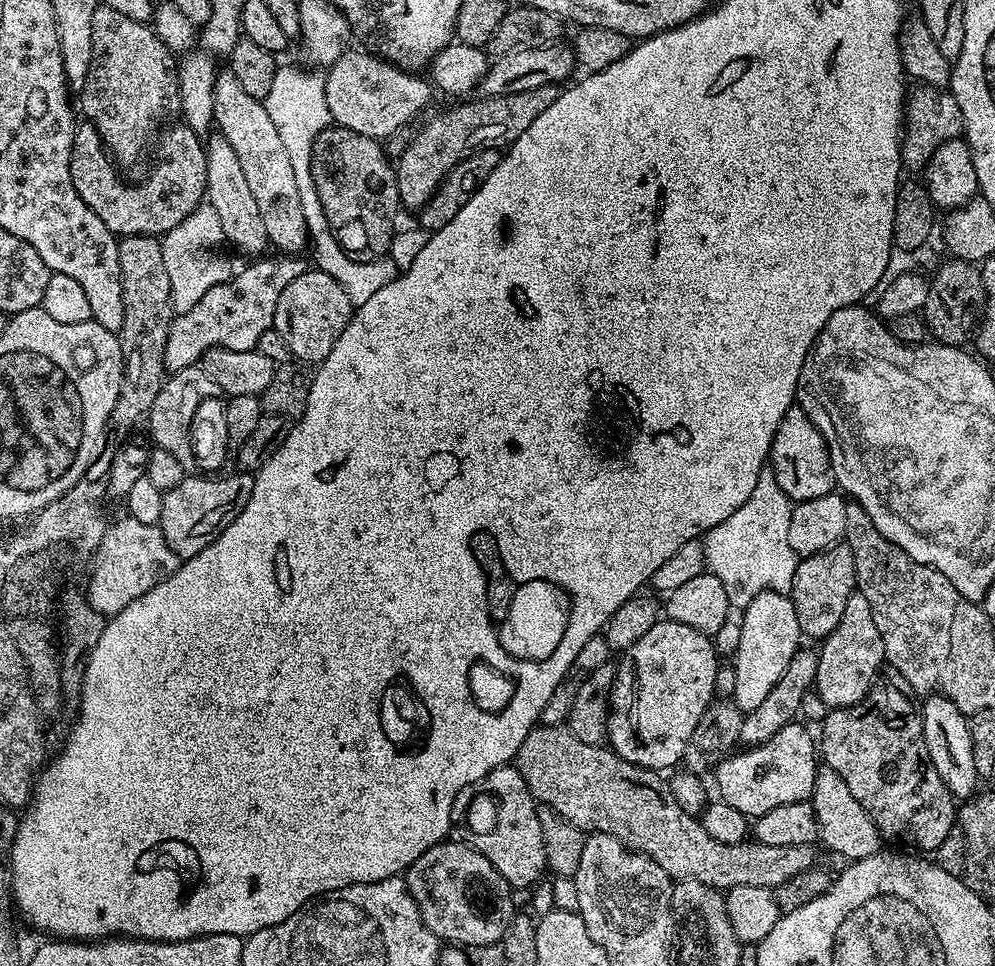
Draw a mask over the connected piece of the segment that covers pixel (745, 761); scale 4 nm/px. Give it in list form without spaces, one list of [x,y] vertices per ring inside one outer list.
[[[800,722],[782,726],[766,743],[738,752],[721,759],[714,771],[720,787],[719,799],[734,806],[743,816],[755,818],[766,814],[766,810],[790,806],[790,802],[802,802],[811,797],[818,767],[818,744],[813,733],[811,736]]]

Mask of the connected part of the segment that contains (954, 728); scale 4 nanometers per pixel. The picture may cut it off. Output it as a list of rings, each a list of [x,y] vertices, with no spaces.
[[[929,695],[928,700],[919,709],[922,718],[922,730],[924,731],[924,741],[926,742],[926,750],[930,762],[934,766],[934,770],[938,770],[938,774],[942,778],[942,782],[946,782],[946,786],[952,791],[953,797],[957,801],[963,802],[977,795],[976,783],[978,777],[974,770],[974,750],[970,742],[970,720],[962,710],[958,710],[958,706],[954,706],[954,702],[950,702],[950,698]]]

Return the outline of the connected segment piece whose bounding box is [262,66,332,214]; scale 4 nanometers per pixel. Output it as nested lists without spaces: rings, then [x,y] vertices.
[[[277,67],[274,82],[270,86],[270,94],[266,94],[262,103],[266,114],[270,114],[270,122],[274,122],[278,135],[282,137],[286,154],[290,154],[290,166],[294,166],[294,182],[298,184],[298,198],[304,211],[316,214],[320,212],[320,199],[312,177],[312,147],[318,134],[325,132],[332,124],[332,115],[326,106],[324,76],[300,68]]]

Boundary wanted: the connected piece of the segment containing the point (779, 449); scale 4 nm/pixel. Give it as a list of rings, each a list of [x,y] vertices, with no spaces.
[[[799,406],[786,410],[786,418],[782,418],[774,434],[770,453],[770,475],[776,479],[778,486],[782,486],[785,497],[793,502],[822,498],[827,492],[833,491],[828,444],[814,426],[814,422],[810,422],[808,415]]]

